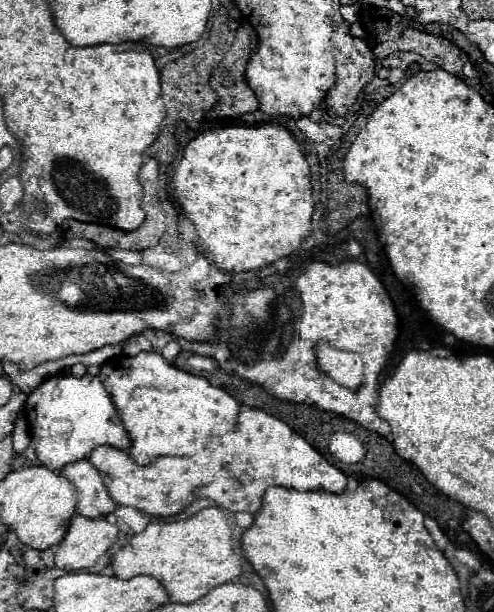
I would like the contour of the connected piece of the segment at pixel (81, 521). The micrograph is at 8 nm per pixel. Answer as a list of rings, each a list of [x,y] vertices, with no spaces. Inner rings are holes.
[[[76,514],[70,520],[64,540],[58,544],[54,562],[66,572],[88,570],[104,556],[118,538],[118,526],[108,522],[106,516],[86,518]]]

